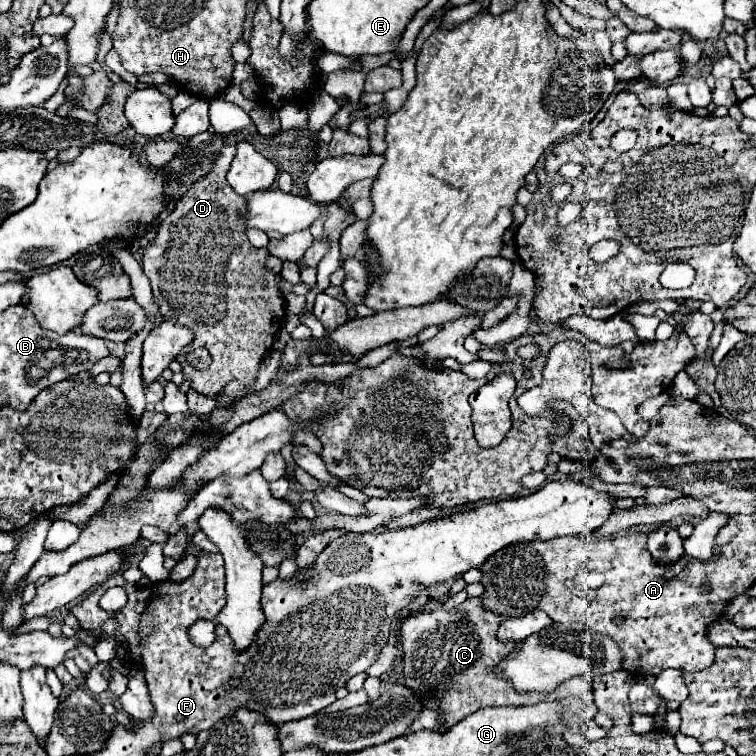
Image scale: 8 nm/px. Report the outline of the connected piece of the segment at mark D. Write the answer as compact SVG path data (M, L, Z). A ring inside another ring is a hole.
M226 144L220 152L216 152L212 160L212 170L198 182L194 182L188 192L178 200L174 210L160 222L156 238L144 248L142 254L142 270L148 276L154 292L154 300L160 308L160 314L164 320L172 320L174 324L184 324L186 328L192 328L194 340L184 348L176 360L182 366L184 380L190 382L190 388L198 394L204 394L208 398L218 398L226 384L230 380L238 380L242 386L252 388L260 362L264 354L272 348L276 332L282 328L284 322L284 296L280 288L276 286L276 274L266 272L266 258L268 250L254 248L246 238L244 228L244 212L246 212L246 198L238 196L230 184L226 182L226 172L230 168L230 162L236 154L234 144ZM204 346L208 348L212 362L206 370L196 370L186 364L184 356L192 348Z

